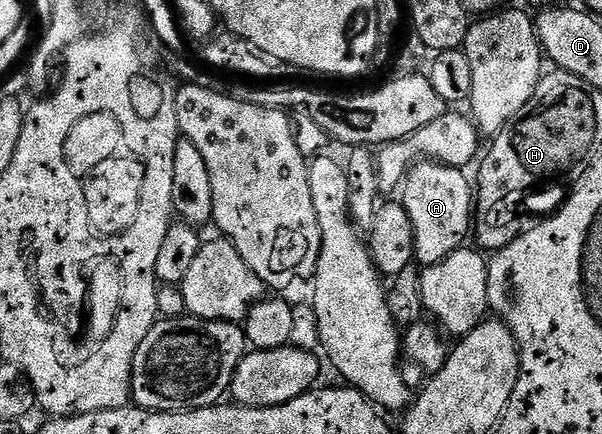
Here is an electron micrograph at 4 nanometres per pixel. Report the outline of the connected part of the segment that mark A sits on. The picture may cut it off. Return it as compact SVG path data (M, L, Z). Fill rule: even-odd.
M419 160L407 172L400 188L400 202L408 210L408 218L412 218L412 234L416 234L414 259L419 265L440 262L471 239L476 188L466 175L463 169L438 160Z

